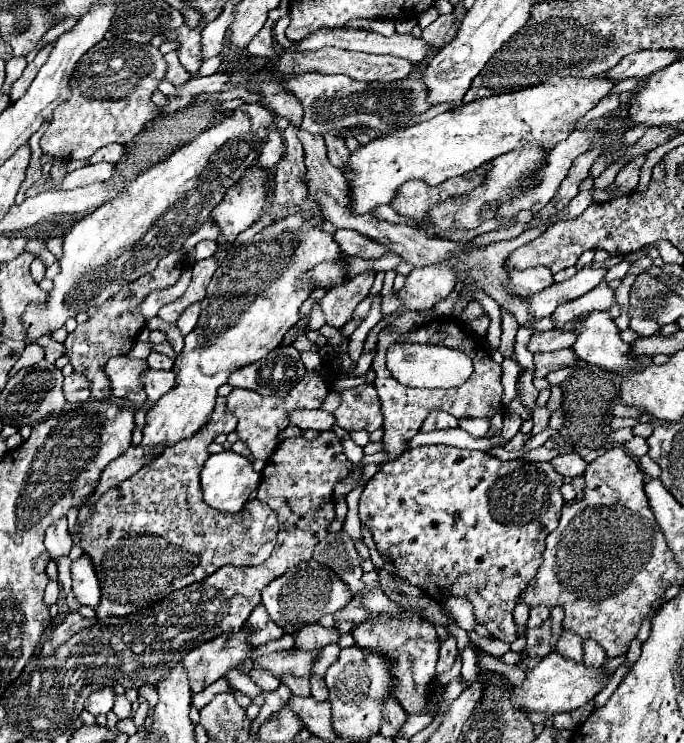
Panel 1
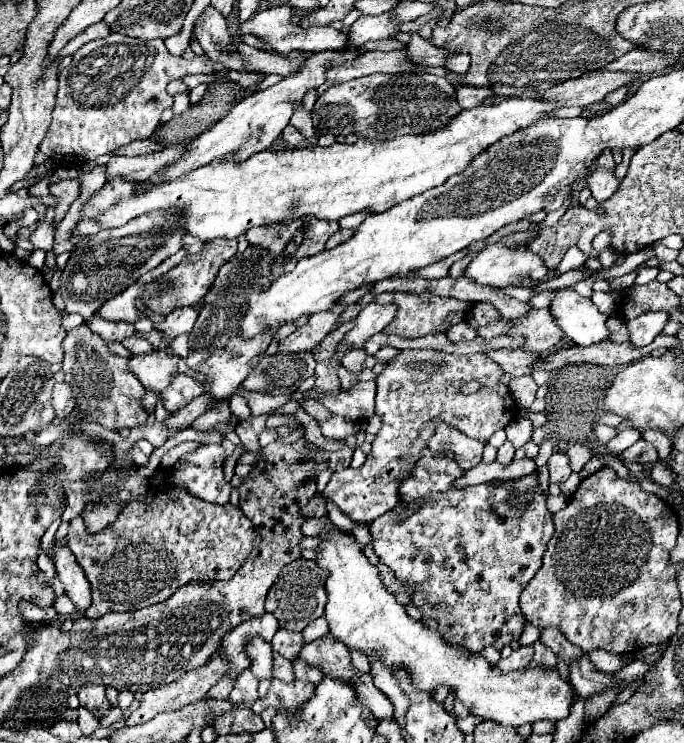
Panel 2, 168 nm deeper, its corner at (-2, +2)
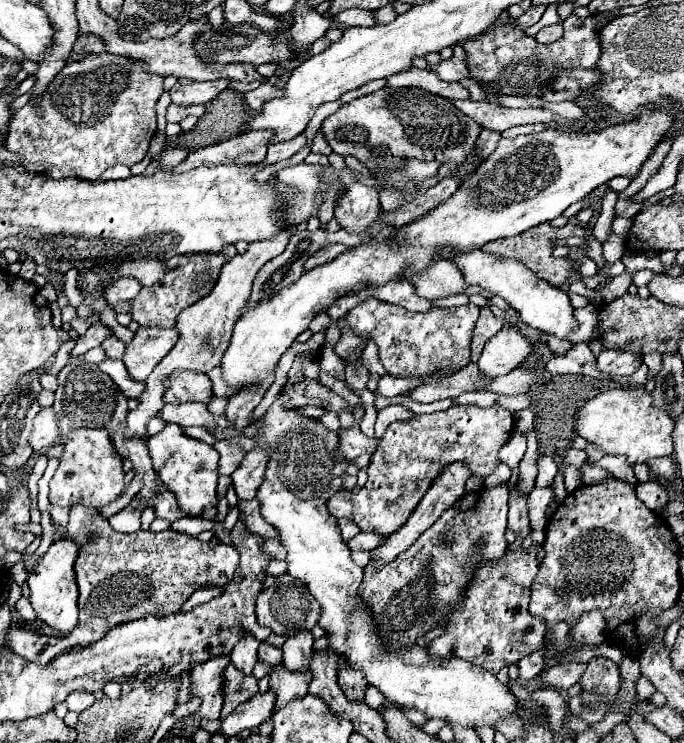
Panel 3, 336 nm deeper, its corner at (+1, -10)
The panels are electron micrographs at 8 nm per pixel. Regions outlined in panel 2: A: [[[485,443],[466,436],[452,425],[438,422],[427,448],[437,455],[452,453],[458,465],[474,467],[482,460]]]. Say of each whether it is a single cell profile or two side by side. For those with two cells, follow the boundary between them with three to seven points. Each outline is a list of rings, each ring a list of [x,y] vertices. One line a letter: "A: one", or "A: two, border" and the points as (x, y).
A: one

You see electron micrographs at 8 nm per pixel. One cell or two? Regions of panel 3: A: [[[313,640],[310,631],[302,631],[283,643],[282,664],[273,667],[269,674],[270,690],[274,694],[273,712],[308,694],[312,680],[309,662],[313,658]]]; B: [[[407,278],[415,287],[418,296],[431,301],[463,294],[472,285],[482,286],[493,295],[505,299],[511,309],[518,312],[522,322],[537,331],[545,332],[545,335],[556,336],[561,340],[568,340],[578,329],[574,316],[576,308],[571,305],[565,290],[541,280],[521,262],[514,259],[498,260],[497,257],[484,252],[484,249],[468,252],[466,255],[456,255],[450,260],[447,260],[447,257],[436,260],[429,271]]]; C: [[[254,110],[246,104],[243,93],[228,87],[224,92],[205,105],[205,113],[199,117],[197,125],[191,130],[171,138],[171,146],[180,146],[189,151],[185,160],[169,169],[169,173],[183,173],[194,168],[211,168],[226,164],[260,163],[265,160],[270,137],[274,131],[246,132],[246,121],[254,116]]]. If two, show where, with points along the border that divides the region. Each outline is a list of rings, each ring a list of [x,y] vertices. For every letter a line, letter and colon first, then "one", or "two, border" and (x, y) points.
A: two, border (282, 664), (287, 670), (305, 670), (308, 673)
B: two, border (453, 259), (453, 262), (464, 278), (471, 285)
C: two, border (245, 131), (228, 137), (223, 141), (192, 149), (189, 152)

